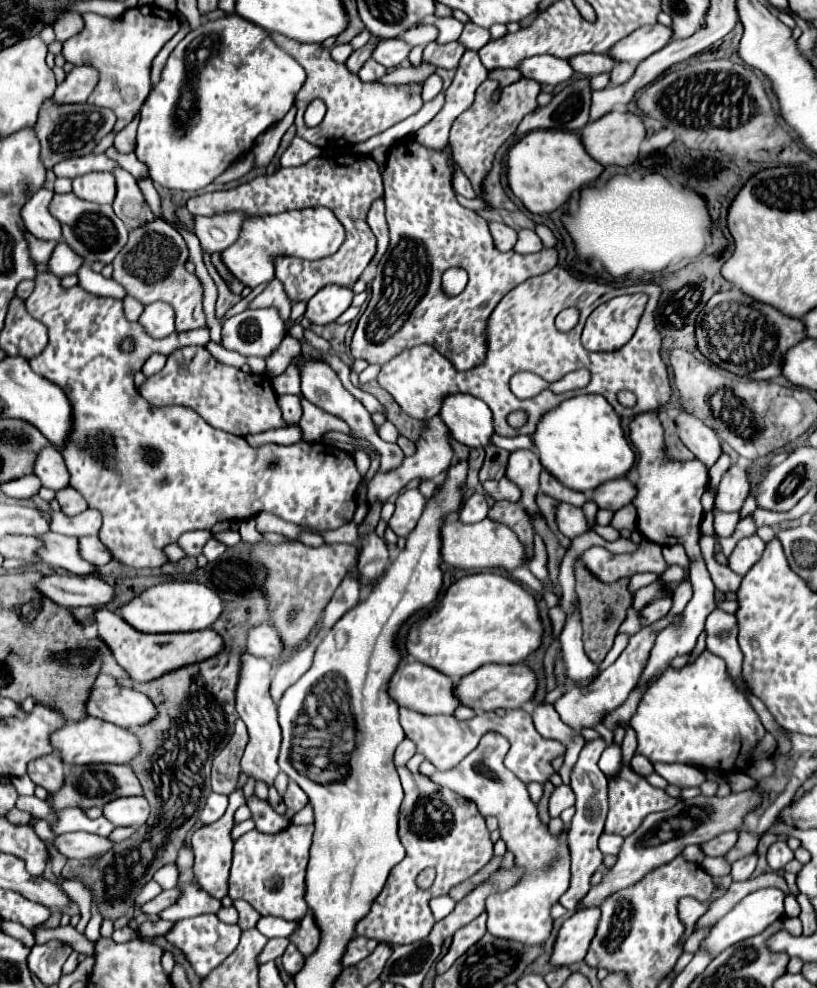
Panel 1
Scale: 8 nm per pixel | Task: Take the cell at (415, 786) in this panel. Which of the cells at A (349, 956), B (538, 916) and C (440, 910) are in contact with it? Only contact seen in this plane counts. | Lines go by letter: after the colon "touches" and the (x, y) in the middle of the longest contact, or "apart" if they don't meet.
A: touches (368, 937)
B: touches (458, 794)
C: touches (430, 907)

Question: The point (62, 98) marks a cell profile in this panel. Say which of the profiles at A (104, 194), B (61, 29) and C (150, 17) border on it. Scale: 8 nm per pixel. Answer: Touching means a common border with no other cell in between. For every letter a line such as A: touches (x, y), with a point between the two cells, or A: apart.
A: apart
B: apart
C: touches (97, 78)

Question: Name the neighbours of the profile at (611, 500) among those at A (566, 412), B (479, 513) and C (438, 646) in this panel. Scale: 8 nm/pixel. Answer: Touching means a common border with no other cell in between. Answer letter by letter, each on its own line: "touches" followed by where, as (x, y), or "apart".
A: touches (605, 482)
B: apart
C: apart

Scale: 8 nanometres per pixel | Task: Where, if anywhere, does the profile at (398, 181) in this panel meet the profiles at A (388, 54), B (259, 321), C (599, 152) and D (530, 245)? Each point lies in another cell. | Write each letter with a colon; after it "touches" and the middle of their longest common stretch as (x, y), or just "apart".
A: apart
B: apart
C: apart
D: touches (527, 253)

